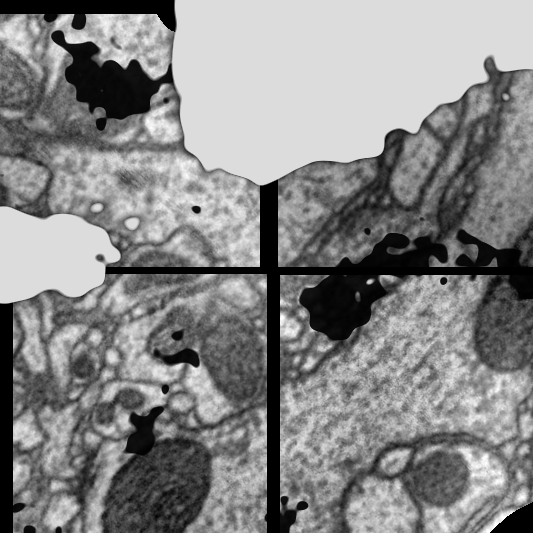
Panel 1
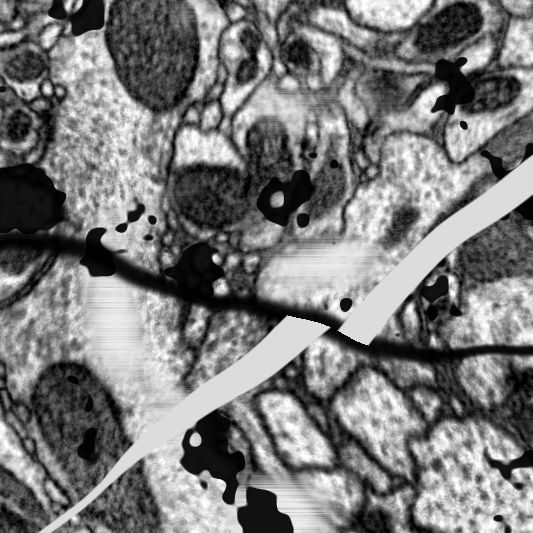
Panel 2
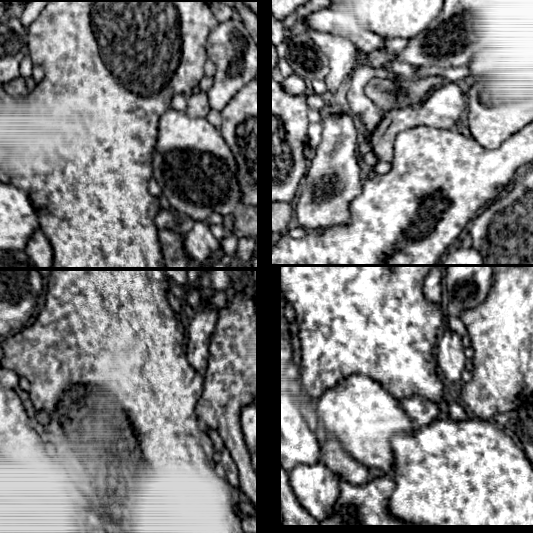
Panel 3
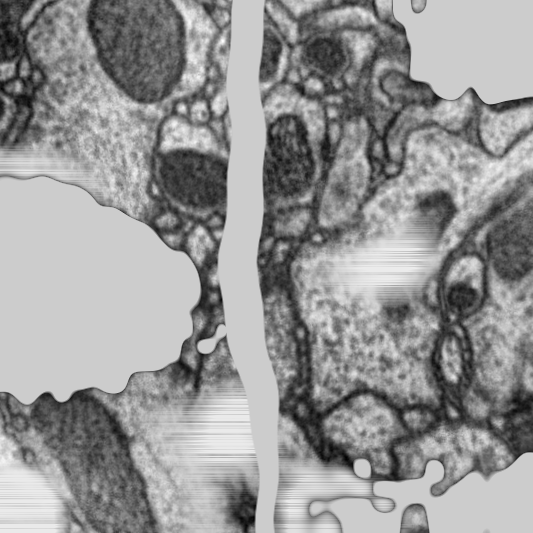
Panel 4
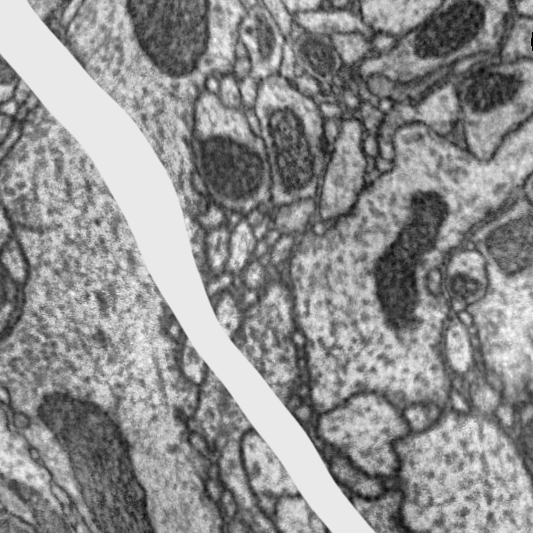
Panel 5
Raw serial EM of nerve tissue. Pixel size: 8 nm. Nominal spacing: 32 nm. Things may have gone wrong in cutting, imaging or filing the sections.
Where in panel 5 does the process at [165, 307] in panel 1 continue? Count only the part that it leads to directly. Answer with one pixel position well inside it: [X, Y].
[292, 128]

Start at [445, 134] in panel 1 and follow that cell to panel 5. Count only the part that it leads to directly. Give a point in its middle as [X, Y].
[301, 521]

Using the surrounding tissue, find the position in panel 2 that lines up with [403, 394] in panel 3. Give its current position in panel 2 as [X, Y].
[405, 385]

